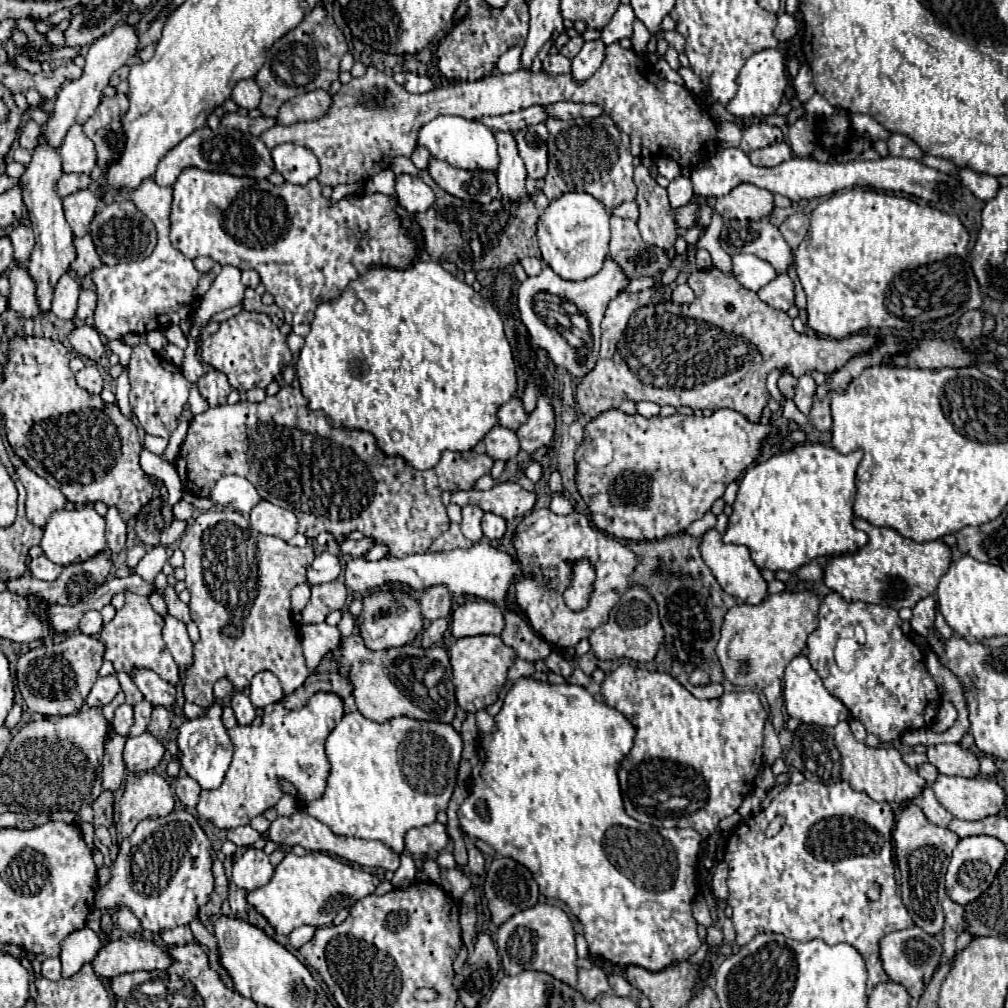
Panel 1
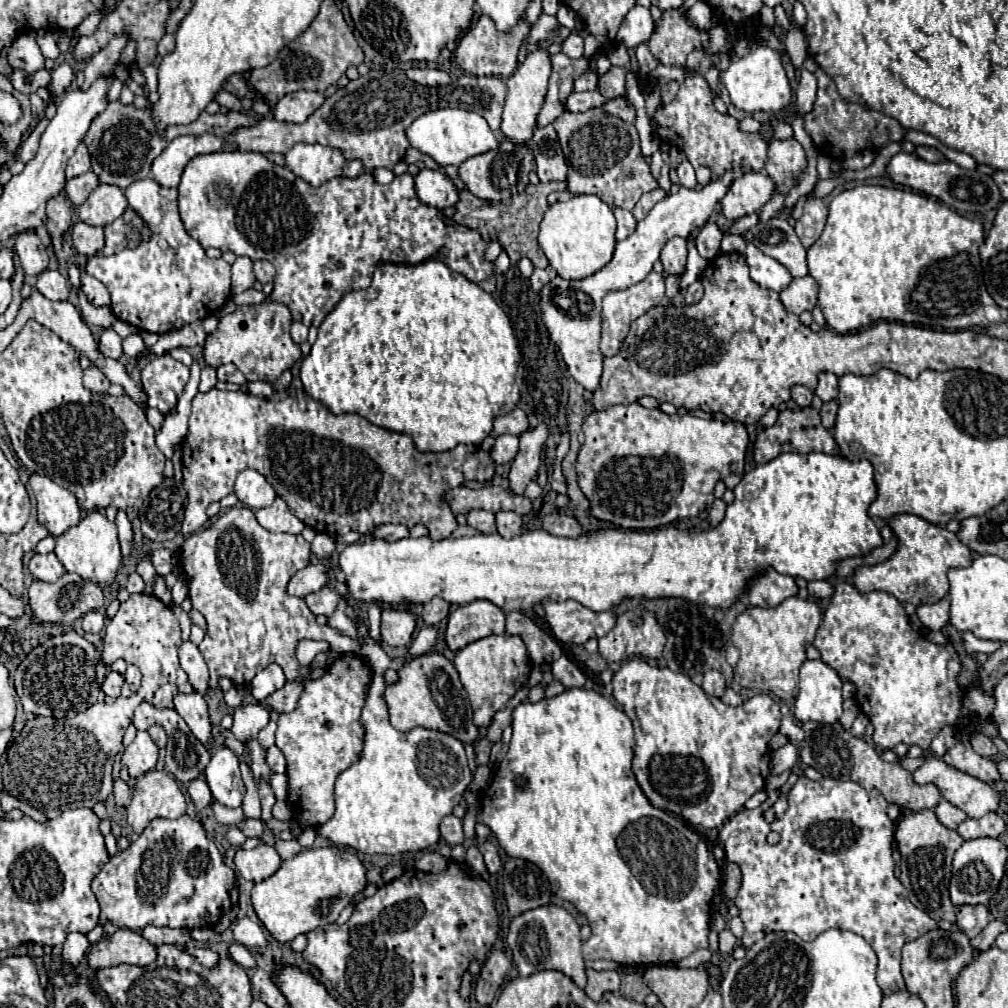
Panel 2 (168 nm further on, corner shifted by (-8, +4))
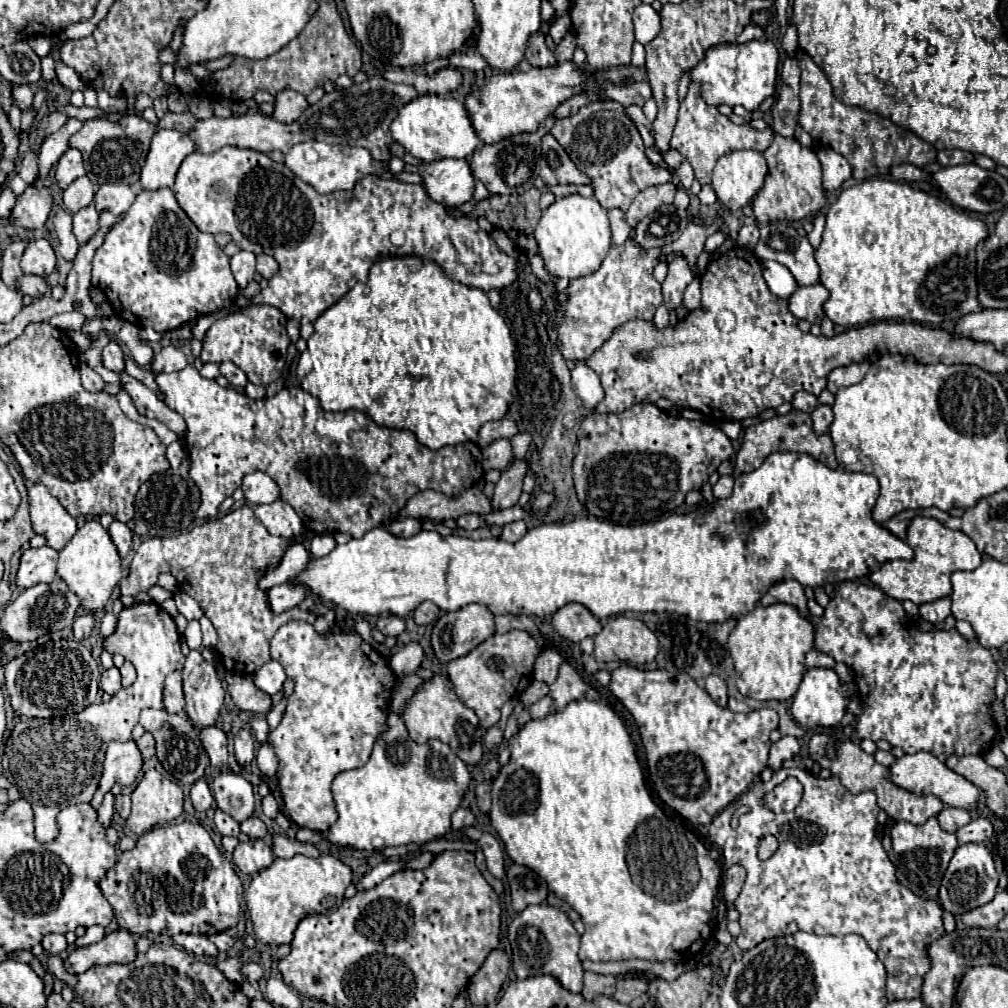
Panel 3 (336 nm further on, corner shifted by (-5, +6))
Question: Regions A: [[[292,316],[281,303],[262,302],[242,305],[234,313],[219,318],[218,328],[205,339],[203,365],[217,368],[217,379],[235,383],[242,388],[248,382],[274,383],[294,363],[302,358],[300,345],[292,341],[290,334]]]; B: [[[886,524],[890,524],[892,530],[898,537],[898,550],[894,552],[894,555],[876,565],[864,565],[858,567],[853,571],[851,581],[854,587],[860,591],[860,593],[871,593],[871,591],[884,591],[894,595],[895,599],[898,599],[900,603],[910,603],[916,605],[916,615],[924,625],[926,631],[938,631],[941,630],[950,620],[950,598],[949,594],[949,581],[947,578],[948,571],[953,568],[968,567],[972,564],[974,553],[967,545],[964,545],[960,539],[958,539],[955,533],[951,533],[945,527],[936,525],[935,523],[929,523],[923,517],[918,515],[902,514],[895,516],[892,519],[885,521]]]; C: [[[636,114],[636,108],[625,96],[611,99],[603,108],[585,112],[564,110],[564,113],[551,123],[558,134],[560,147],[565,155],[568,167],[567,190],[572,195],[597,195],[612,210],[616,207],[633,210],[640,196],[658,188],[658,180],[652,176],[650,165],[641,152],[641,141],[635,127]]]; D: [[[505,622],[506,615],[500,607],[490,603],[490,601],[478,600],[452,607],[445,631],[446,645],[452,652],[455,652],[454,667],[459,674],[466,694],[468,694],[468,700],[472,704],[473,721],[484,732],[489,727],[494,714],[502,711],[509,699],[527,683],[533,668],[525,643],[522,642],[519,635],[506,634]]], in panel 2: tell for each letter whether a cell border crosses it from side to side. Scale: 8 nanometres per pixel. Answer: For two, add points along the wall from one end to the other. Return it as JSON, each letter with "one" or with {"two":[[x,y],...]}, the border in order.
{"A":{"two":[[217,368],[221,364],[231,362],[248,381]]},"B":{"two":[[947,595],[935,602],[922,603],[918,606]]},"C":{"two":[[603,107],[607,112],[634,124]]},"D":{"two":[[505,632],[483,636],[469,642],[455,652]]}}

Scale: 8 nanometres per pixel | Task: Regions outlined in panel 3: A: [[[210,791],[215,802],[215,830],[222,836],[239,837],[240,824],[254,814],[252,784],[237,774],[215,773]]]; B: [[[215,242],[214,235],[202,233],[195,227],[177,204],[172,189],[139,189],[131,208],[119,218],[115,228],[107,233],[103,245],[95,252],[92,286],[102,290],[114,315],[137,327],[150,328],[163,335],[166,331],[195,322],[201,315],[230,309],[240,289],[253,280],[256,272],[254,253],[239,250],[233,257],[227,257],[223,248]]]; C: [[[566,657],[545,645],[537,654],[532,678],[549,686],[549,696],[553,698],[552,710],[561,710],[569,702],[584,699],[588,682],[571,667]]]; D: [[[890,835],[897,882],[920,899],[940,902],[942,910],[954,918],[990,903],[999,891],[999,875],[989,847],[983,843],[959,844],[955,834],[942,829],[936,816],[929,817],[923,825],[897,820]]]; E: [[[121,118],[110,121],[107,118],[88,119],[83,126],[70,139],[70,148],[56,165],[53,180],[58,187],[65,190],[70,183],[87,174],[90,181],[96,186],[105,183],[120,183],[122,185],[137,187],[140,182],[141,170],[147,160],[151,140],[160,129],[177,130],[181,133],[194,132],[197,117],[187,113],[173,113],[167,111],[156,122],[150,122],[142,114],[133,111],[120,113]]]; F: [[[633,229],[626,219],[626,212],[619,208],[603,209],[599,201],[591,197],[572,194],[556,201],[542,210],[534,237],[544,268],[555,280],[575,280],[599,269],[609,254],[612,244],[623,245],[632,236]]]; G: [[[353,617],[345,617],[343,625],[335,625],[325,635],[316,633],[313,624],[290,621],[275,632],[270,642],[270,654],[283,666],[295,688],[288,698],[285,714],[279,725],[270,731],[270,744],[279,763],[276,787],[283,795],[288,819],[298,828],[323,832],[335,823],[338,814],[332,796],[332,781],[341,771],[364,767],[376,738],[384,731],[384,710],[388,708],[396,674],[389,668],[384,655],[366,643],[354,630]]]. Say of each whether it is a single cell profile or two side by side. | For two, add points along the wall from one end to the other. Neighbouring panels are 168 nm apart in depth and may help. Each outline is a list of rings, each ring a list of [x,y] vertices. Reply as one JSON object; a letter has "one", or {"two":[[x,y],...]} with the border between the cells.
{"A":{"two":[[215,808],[218,807],[240,823]]},"B":{"two":[[230,257],[229,268],[239,290]]},"C":{"two":[[566,660],[559,665],[557,674],[550,686]]},"D":{"two":[[959,844],[942,875],[938,889],[938,899],[940,901]]},"E":{"two":[[70,148],[73,147],[80,153],[86,173]]},"F":{"two":[[608,210],[607,218],[612,243]]},"G":"one"}

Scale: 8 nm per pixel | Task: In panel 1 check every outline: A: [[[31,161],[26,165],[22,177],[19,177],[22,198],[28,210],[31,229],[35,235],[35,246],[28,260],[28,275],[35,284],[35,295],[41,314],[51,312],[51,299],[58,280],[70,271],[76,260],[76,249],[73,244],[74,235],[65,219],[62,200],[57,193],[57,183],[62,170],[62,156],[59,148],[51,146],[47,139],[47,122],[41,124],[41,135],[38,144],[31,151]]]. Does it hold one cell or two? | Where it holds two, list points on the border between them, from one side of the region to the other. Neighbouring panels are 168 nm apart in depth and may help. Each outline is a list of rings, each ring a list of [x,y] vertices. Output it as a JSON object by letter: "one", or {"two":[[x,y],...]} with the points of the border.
{"A":"one"}

